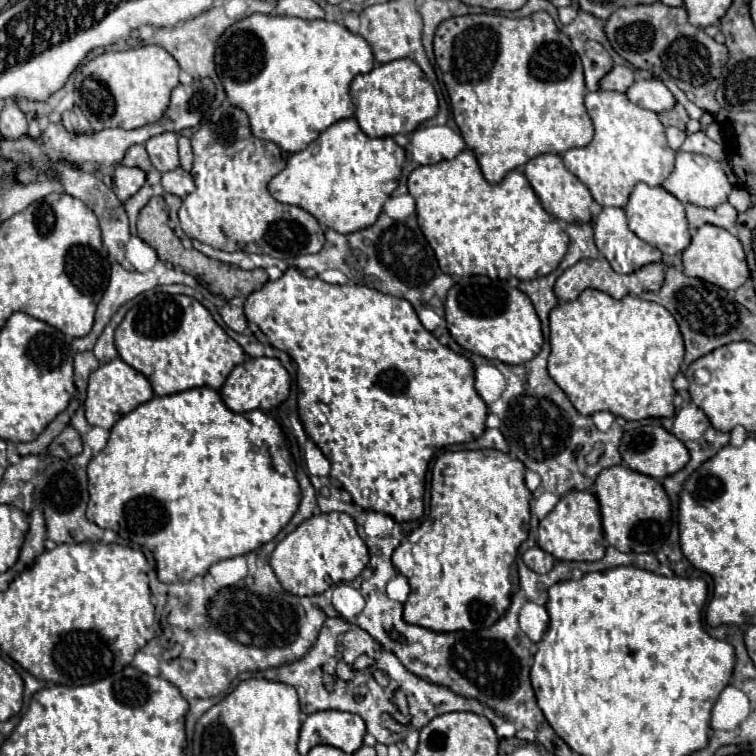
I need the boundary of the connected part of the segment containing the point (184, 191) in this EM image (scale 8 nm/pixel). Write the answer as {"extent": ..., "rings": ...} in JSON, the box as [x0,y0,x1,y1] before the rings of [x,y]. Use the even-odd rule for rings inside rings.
{"extent":[163,168,195,198],"rings":[[[175,168],[171,172],[163,174],[163,188],[169,194],[175,194],[179,198],[185,198],[187,194],[191,194],[195,190],[195,182],[191,178],[189,172],[185,172],[183,168]]]}

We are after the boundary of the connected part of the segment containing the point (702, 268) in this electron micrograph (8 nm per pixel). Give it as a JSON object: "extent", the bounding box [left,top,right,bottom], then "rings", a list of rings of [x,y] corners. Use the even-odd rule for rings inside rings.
{"extent":[683,224,749,290],"rings":[[[713,224],[701,226],[697,230],[697,234],[691,238],[691,244],[683,252],[683,266],[685,266],[687,276],[701,278],[701,280],[717,284],[719,288],[725,288],[725,290],[735,290],[735,288],[743,286],[745,280],[749,278],[749,268],[747,268],[743,246],[741,246],[739,238],[729,234],[725,228],[719,228]]]}

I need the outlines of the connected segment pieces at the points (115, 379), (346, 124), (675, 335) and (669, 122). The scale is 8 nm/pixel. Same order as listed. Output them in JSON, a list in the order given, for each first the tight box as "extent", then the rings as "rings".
[{"extent":[85,358,153,430],"rings":[[[121,358],[111,360],[109,364],[101,364],[97,368],[97,372],[93,372],[93,376],[89,378],[89,386],[87,386],[87,398],[85,398],[85,416],[87,422],[91,426],[101,426],[105,430],[111,430],[111,426],[125,414],[129,414],[131,410],[135,410],[139,404],[145,404],[147,400],[151,400],[153,388],[149,384],[149,380],[137,372],[135,368],[131,368],[129,364],[125,364]]]},{"extent":[269,118,405,234],"rings":[[[347,118],[323,130],[305,150],[293,154],[287,168],[269,182],[269,192],[281,204],[307,210],[321,226],[349,234],[375,224],[385,200],[397,188],[403,162],[405,150],[393,138],[369,138],[355,118]]]},{"extent":[549,290,685,430],"rings":[[[583,290],[577,300],[559,302],[553,308],[549,320],[551,320],[549,376],[569,396],[571,404],[577,408],[579,414],[583,416],[593,414],[591,418],[599,430],[609,430],[611,424],[615,422],[615,416],[621,416],[625,420],[643,420],[643,418],[667,418],[675,414],[673,378],[681,368],[685,346],[675,318],[665,306],[641,300],[639,296],[631,294],[627,294],[621,300],[615,300],[601,290]]]},{"extent":[659,106,689,128],"rings":[[[677,106],[677,108],[669,110],[669,112],[661,112],[661,114],[659,114],[659,120],[661,120],[661,124],[663,124],[663,126],[677,126],[677,128],[685,128],[685,124],[687,124],[687,120],[689,120],[689,116],[687,116],[687,112],[685,112],[685,108],[683,108],[683,106]]]}]

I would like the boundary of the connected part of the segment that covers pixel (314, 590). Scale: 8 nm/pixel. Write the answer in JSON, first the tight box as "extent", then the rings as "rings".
{"extent":[271,512,369,596],"rings":[[[329,512],[303,520],[273,550],[271,566],[287,592],[295,596],[321,594],[337,582],[349,582],[361,574],[369,562],[369,550],[357,534],[355,520],[349,514]]]}

